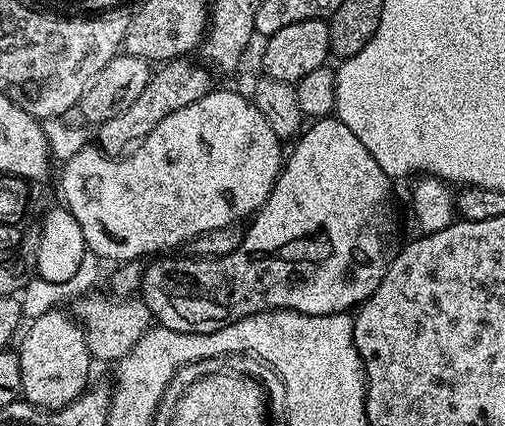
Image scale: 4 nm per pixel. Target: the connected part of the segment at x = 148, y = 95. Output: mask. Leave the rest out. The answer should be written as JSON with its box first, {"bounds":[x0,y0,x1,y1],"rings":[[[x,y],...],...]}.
{"bounds":[97,57,212,157],"rings":[[[183,57],[169,59],[167,63],[161,64],[151,74],[148,85],[144,85],[144,89],[140,92],[140,97],[136,97],[136,101],[132,101],[132,105],[128,105],[124,113],[116,113],[116,117],[97,124],[97,146],[105,154],[117,157],[123,154],[124,149],[146,139],[148,133],[152,133],[152,129],[156,129],[156,125],[160,125],[160,121],[168,117],[168,113],[176,113],[176,109],[184,109],[184,105],[192,105],[192,101],[200,101],[200,97],[207,95],[212,90],[210,75],[201,62],[193,63],[192,60],[193,58]]]}

